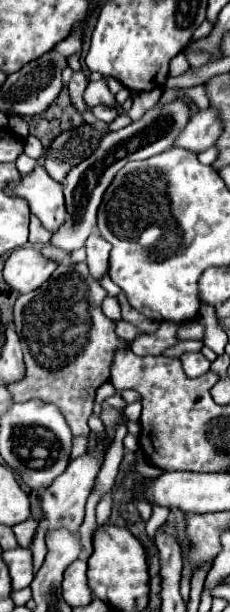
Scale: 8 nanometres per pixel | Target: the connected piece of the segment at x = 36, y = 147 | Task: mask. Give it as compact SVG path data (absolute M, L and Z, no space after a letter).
M27 137L23 139L23 153L27 153L33 159L41 159L43 157L43 145L37 137Z

